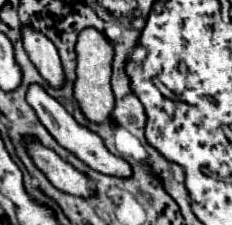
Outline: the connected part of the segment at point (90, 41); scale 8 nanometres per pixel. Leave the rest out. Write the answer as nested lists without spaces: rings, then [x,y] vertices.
[[[86,28],[78,34],[76,42],[76,56],[78,56],[78,66],[76,66],[76,82],[74,82],[74,98],[80,104],[80,110],[84,116],[94,122],[102,124],[110,118],[110,112],[114,110],[114,96],[110,88],[110,66],[112,66],[112,44],[104,36],[104,32],[98,32],[96,28]]]

